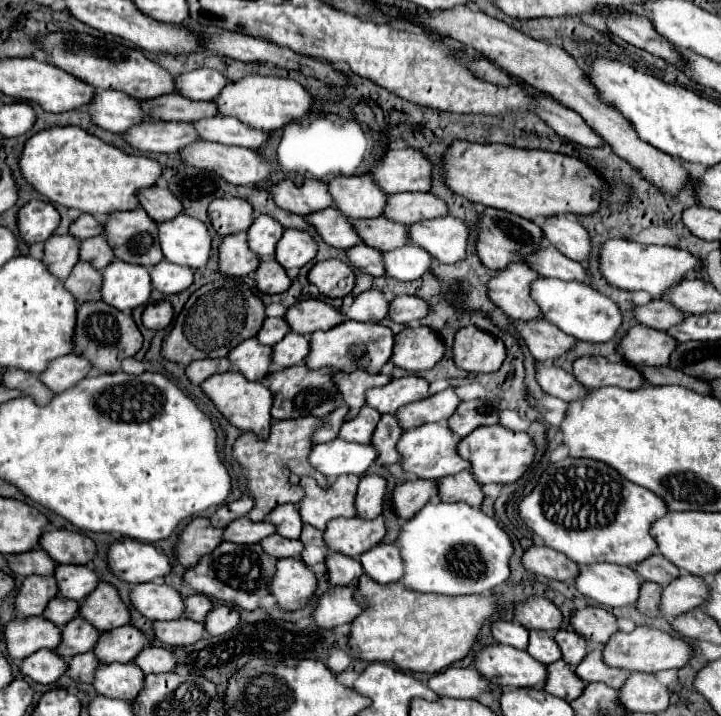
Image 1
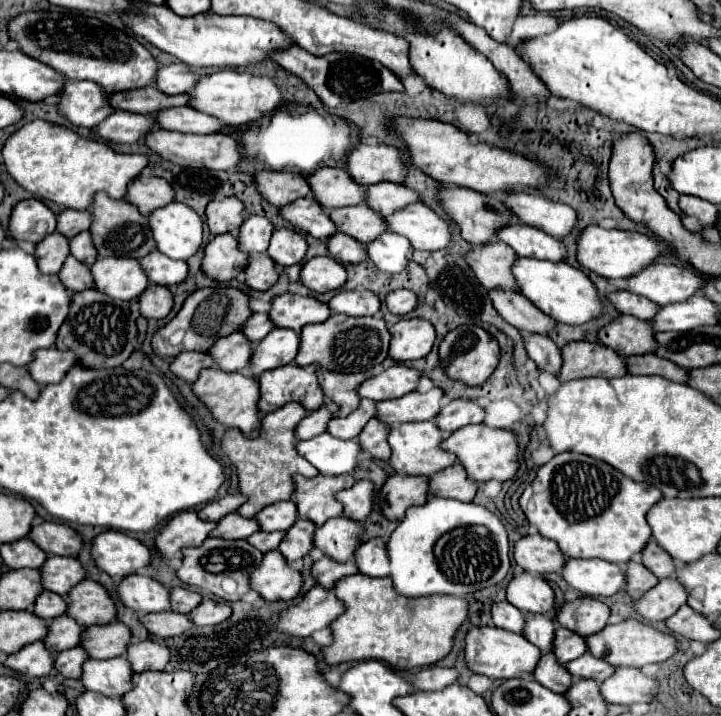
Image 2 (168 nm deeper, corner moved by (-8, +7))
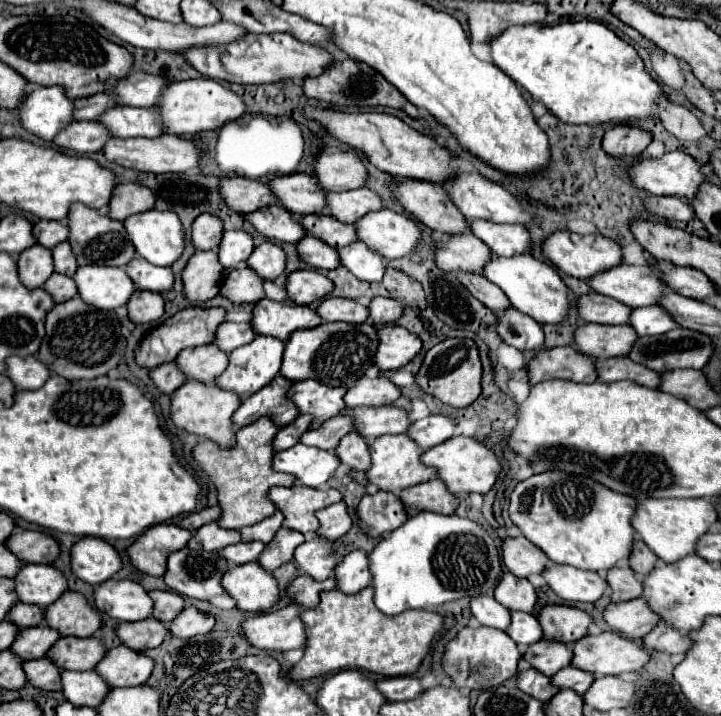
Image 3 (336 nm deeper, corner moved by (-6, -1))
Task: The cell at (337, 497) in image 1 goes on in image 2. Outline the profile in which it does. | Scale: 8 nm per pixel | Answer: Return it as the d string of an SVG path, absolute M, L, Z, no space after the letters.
M293 474L295 494L293 500L297 504L297 512L301 518L311 520L315 526L321 526L329 518L337 518L343 514L343 506L333 498L335 492L343 488L351 488L355 478L351 474L343 476L315 476L303 478L301 474Z

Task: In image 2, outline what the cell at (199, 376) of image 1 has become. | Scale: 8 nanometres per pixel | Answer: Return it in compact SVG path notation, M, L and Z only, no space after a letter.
M181 352L177 354L177 358L173 358L169 370L185 382L193 382L197 380L203 368L211 368L211 366L215 366L215 362L205 352Z

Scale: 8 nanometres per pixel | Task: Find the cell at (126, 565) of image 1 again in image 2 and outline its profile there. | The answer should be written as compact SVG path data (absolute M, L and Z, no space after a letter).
M107 530L93 538L91 558L99 570L107 572L113 580L121 580L145 568L151 560L151 550L123 532Z

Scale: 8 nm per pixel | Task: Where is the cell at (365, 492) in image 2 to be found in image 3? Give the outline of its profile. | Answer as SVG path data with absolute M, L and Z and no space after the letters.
M343 500L337 502L337 504L327 506L325 510L319 510L319 522L321 522L321 528L319 528L317 534L319 536L327 536L329 540L341 538L353 526L353 520L349 516L347 504Z

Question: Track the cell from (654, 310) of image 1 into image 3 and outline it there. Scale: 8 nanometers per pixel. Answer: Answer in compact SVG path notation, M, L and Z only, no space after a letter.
M597 292L581 296L577 302L577 310L583 322L595 322L595 324L627 324L631 316L629 306Z

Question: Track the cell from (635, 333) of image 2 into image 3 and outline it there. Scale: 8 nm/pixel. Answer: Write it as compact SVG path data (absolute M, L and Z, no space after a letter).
M585 324L585 326L579 326L579 334L575 334L575 344L579 352L591 356L593 360L627 356L635 340L637 340L637 334L629 324L623 324L623 326Z

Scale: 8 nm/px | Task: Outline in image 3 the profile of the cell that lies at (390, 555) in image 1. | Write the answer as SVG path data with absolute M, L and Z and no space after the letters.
M353 550L349 552L335 568L337 588L345 594L359 592L367 586L371 586L373 576L369 572L369 558L365 550Z

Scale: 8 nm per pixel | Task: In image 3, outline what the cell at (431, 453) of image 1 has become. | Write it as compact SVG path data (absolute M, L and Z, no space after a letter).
M397 434L397 436L379 436L369 444L371 462L373 466L367 470L367 478L371 484L379 486L379 490L399 494L401 490L427 482L437 476L437 470L431 466L425 466L421 462L423 448L409 436L409 434Z

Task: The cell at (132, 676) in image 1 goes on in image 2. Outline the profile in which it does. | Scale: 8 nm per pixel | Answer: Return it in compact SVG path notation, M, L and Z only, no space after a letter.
M123 656L109 658L109 660L85 660L81 684L85 690L93 690L105 694L109 698L123 696L131 684L133 670Z

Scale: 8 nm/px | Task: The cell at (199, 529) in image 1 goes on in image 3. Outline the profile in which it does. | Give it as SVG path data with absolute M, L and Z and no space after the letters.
M159 524L151 526L141 538L137 538L127 554L135 568L151 576L163 576L167 570L167 558L171 552L177 552L187 546L193 532L181 528L179 524Z

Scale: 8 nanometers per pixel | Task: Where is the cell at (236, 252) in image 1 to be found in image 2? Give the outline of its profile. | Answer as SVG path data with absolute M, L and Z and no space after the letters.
M221 234L207 242L201 272L215 282L229 282L245 268L247 260L249 256L237 248L237 238L233 234Z

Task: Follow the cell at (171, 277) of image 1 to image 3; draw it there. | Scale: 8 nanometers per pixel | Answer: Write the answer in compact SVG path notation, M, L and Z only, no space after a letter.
M133 258L133 262L129 262L127 266L127 274L131 276L131 280L139 290L165 292L165 290L171 290L175 282L171 268L155 266L145 258Z

